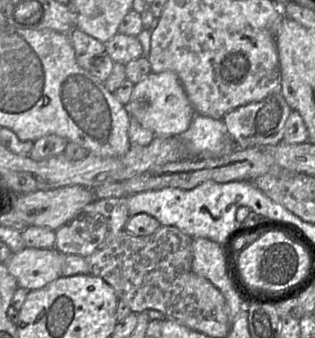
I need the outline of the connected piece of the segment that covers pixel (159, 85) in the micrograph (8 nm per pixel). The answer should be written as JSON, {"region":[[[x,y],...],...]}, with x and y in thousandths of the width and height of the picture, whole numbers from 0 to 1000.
{"region":[[[546,210],[479,213],[425,251],[397,320],[416,349],[479,385],[492,402],[565,402],[590,388],[622,340],[565,225]]]}

